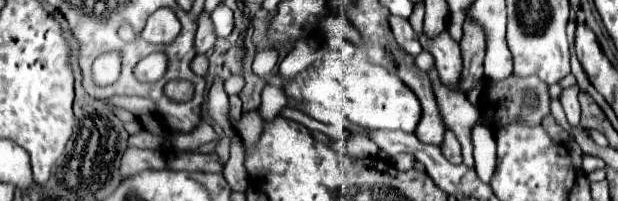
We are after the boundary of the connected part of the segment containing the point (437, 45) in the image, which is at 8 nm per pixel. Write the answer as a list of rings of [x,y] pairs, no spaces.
[[[444,30],[434,38],[428,38],[422,32],[420,34],[420,44],[426,52],[430,52],[434,56],[440,80],[446,86],[452,86],[452,82],[456,82],[460,78],[460,70],[462,70],[462,58],[460,58],[458,42],[452,42],[448,30]]]

